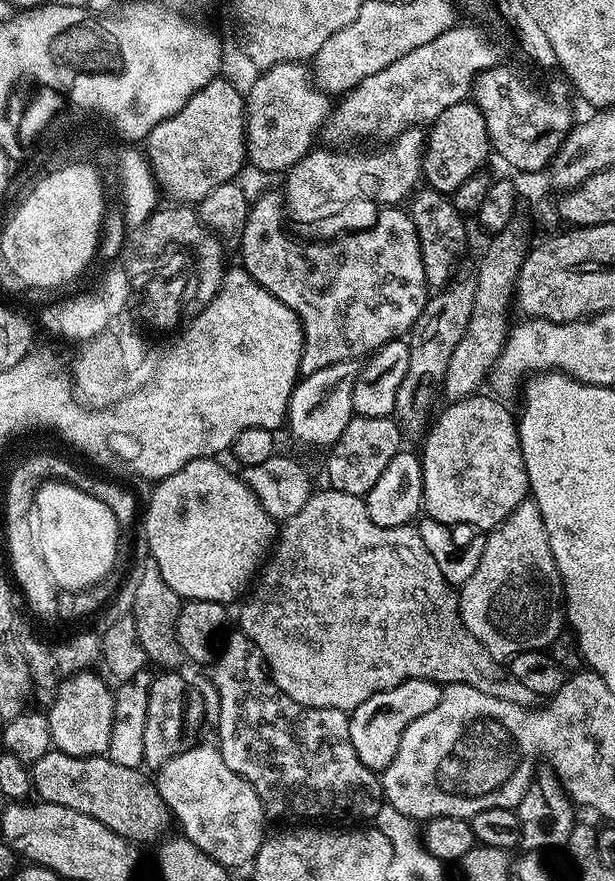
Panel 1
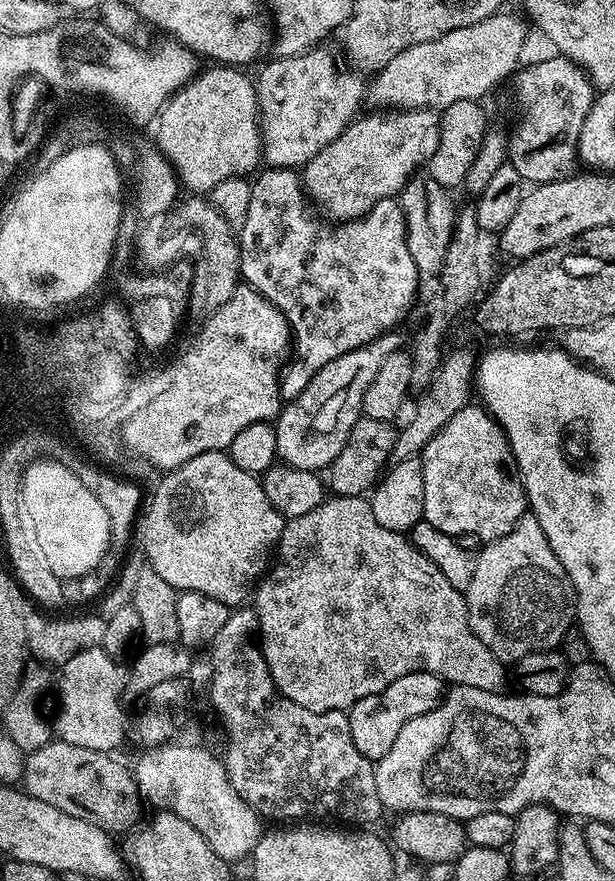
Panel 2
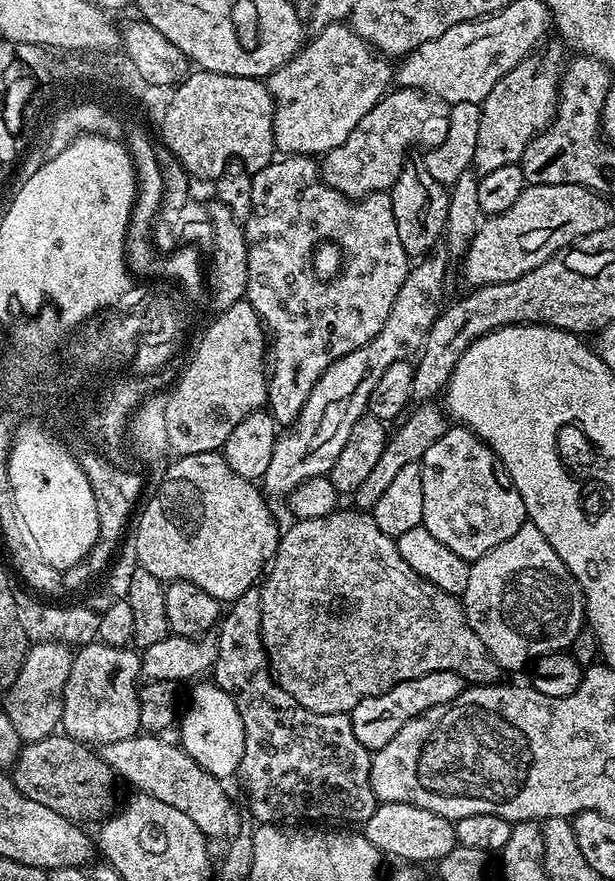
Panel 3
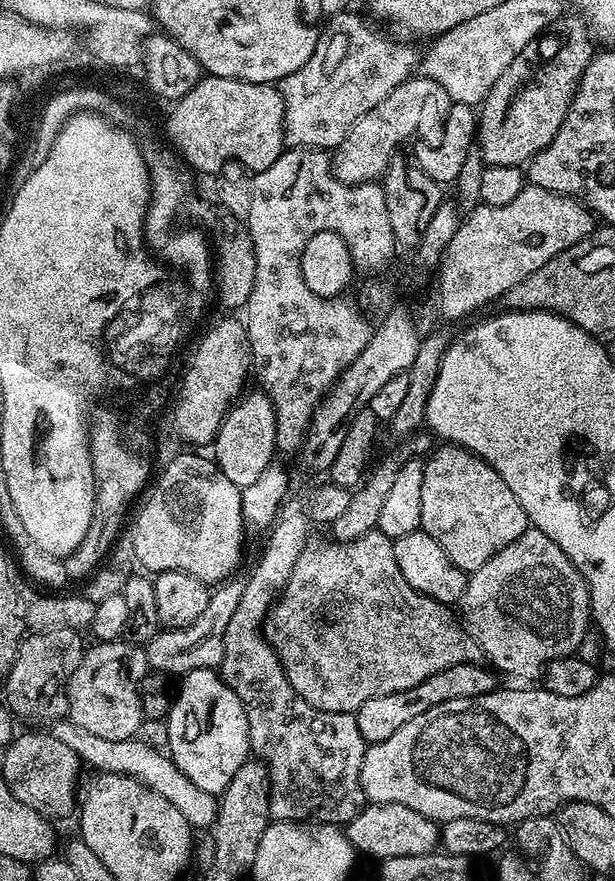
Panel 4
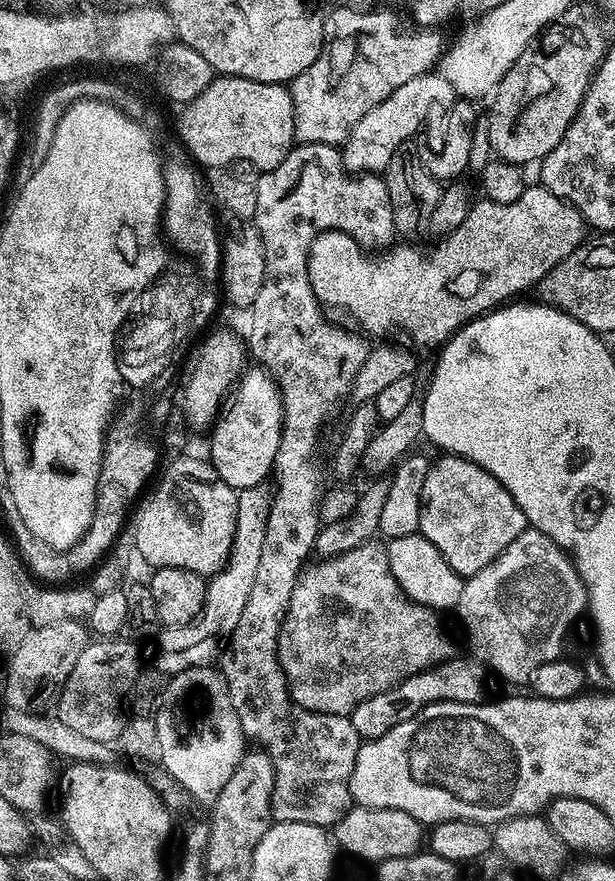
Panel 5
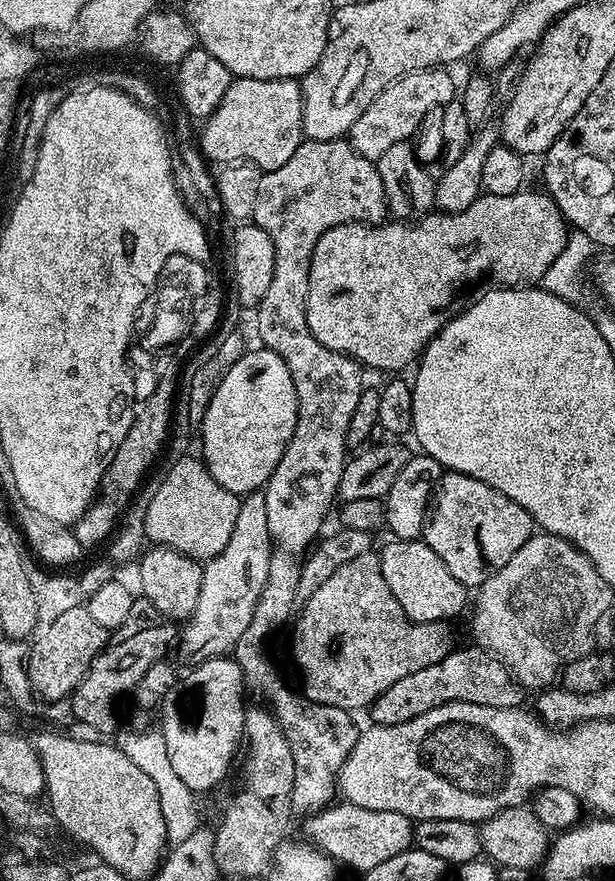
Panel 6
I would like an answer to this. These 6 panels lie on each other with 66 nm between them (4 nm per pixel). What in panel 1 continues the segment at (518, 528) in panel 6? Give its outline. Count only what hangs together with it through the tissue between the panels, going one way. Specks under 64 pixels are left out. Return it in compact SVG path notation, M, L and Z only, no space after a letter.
M473 394L449 403L448 409L431 421L422 440L424 452L419 453L424 483L422 508L427 516L449 526L469 524L472 528L491 530L499 526L529 495L528 475L520 449L517 417L508 413L506 405L480 395Z

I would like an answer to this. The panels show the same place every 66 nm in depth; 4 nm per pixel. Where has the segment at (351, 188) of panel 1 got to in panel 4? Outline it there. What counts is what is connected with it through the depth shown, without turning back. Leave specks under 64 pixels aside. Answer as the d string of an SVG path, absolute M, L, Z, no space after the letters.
M410 78L402 82L374 110L362 114L354 126L342 138L342 142L331 153L332 171L336 177L347 184L366 184L376 182L388 171L388 163L397 155L403 140L408 140L416 132L416 127L424 120L424 111L431 100L441 99L438 82L427 78Z

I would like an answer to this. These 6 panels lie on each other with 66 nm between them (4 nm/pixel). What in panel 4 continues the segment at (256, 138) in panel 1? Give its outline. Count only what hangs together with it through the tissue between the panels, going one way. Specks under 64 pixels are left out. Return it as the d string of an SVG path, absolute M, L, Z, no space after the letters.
M340 10L329 15L332 17L319 33L310 62L279 81L280 97L284 99L284 138L289 145L335 150L362 114L374 110L382 98L410 79L415 68L417 71L418 52L416 56L411 43L397 42L379 27L371 28L362 17L350 13Z

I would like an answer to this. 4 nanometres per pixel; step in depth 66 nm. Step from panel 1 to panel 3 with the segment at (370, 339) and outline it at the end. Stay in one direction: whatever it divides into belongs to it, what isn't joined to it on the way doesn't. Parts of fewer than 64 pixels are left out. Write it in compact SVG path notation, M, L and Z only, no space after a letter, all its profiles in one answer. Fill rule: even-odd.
M284 156L273 159L271 164L262 170L251 173L253 204L247 220L243 221L244 237L248 247L248 294L247 302L254 306L254 310L264 321L265 329L270 333L270 375L268 376L268 403L267 411L272 413L277 425L287 426L293 424L306 402L310 398L310 392L314 390L314 384L318 378L322 378L324 371L330 365L350 354L350 350L358 350L358 346L366 346L370 338L374 338L382 330L386 318L390 318L390 310L398 298L398 290L402 290L402 282L406 282L406 274L410 267L408 251L402 246L398 238L398 225L394 222L394 206L388 192L372 192L369 196L352 199L344 196L338 190L325 184L320 178L319 163L311 156ZM331 242L340 248L341 265L339 272L331 278L321 278L316 275L316 269L312 266L312 254L317 244Z

